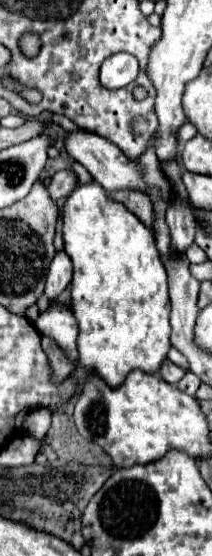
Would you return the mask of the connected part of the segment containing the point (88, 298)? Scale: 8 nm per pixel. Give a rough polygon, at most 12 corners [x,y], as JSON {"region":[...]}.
{"region":[[96,182],[64,206],[80,368],[118,388],[170,350],[152,230]]}

